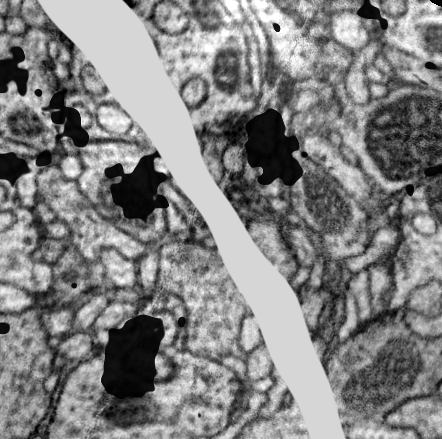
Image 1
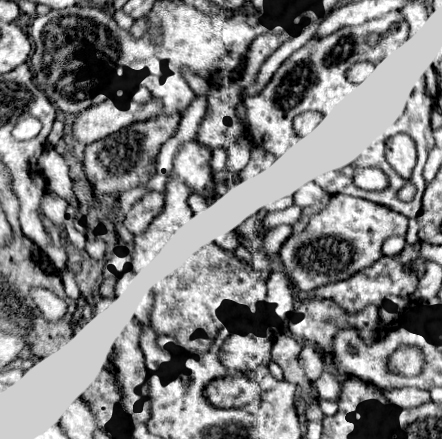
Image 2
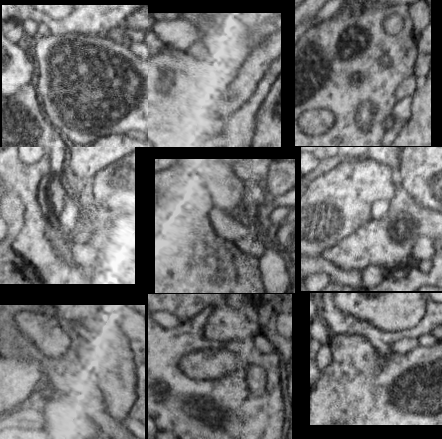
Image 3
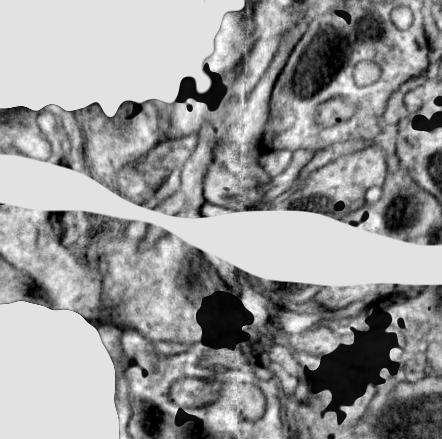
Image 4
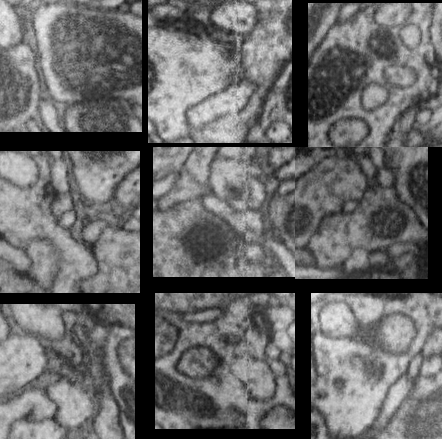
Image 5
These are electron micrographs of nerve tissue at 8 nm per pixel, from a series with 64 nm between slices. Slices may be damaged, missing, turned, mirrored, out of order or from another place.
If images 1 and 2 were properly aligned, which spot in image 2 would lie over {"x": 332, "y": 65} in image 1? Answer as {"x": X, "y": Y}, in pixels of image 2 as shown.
{"x": 171, "y": 22}

